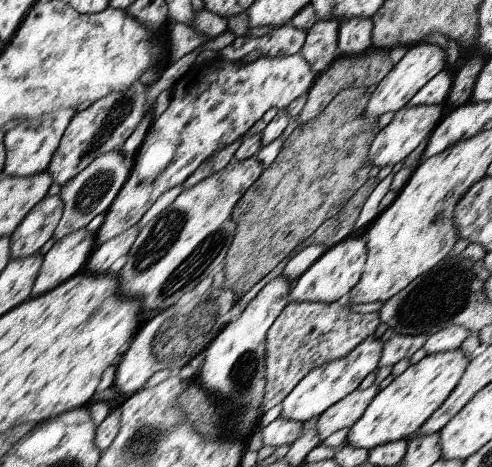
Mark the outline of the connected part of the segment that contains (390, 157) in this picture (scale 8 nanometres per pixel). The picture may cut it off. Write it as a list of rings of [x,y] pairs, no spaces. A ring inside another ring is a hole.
[[[416,105],[402,108],[394,114],[392,121],[384,128],[377,132],[372,144],[370,145],[370,160],[378,168],[388,166],[388,164],[396,164],[412,152],[428,134],[430,134],[435,126],[442,119],[442,105]]]

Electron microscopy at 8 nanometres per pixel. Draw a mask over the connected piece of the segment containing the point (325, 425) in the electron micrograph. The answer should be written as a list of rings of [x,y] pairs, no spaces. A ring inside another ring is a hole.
[[[373,383],[365,390],[356,389],[327,408],[317,418],[317,431],[324,441],[330,434],[334,434],[340,428],[352,428],[355,422],[364,414],[372,399],[380,392],[378,383]]]

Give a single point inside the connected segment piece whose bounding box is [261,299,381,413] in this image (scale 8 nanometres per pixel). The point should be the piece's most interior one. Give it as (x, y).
(306, 335)

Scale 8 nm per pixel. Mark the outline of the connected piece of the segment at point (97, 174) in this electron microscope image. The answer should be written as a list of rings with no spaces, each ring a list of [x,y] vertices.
[[[114,149],[96,157],[82,172],[74,175],[66,184],[61,186],[63,213],[54,231],[54,240],[60,240],[67,234],[76,232],[86,225],[100,212],[106,212],[114,202],[116,195],[122,190],[128,180],[132,161],[125,157],[120,149]]]

